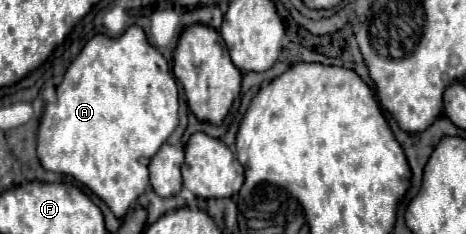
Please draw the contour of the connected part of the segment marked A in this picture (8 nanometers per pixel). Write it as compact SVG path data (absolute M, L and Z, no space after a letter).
M131 25L117 39L95 35L65 71L63 81L57 87L57 99L45 105L37 137L37 157L47 171L75 177L99 195L115 217L123 217L149 185L147 161L177 127L177 97L177 83L169 73L167 61L153 45L149 45L141 27Z

